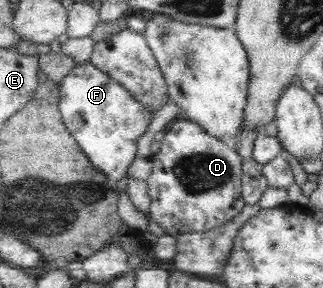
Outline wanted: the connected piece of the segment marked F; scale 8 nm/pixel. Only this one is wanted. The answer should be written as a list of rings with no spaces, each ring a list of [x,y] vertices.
[[[91,62],[82,65],[77,64],[68,76],[59,85],[61,88],[61,112],[67,125],[68,132],[75,137],[80,149],[84,150],[88,159],[94,163],[100,171],[108,174],[108,178],[119,181],[121,178],[128,177],[130,166],[134,163],[138,154],[138,140],[148,132],[151,120],[156,110],[145,106],[136,97],[131,96],[129,90],[124,88],[114,77],[108,76],[103,69],[96,68]]]

